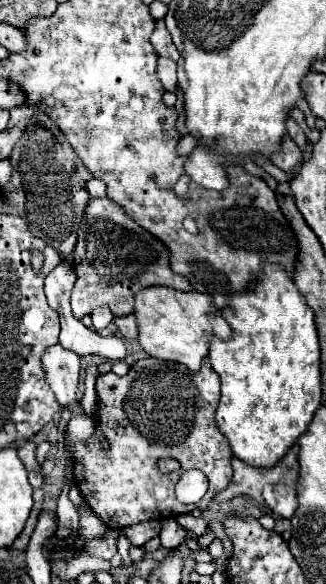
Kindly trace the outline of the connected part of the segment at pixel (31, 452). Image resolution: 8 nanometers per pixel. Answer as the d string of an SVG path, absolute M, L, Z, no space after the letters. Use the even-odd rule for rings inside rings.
M27 441L24 449L19 450L18 456L24 464L27 471L38 471L42 473L41 465L39 465L35 458L35 450L37 445L33 441ZM21 452L21 455L20 455Z

